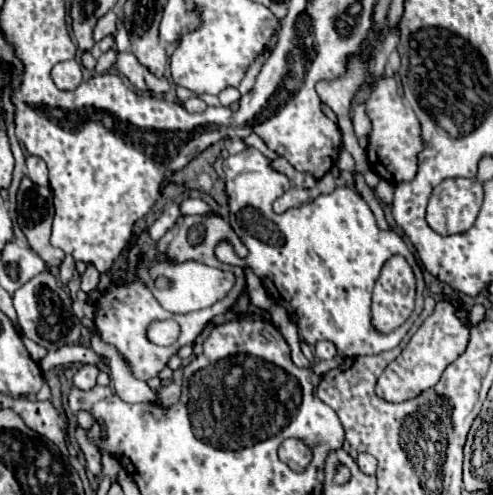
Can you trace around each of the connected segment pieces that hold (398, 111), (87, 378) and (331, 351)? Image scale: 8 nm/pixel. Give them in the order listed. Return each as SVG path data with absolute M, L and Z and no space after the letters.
M384 76L378 82L378 86L374 88L374 92L370 94L366 102L366 112L372 120L372 132L370 132L368 148L366 148L370 170L390 184L412 182L418 172L418 154L422 152L422 146L424 146L422 128L414 110L410 110L402 102L402 96L398 94L398 86L394 78Z
M86 364L82 366L76 374L74 374L74 384L80 388L80 390L90 390L96 386L96 376L98 376L98 366L92 366L92 364Z
M322 340L322 342L318 342L316 344L316 348L314 348L314 354L320 358L320 360L332 360L332 358L336 358L336 346L332 344L332 342L328 342L328 340Z

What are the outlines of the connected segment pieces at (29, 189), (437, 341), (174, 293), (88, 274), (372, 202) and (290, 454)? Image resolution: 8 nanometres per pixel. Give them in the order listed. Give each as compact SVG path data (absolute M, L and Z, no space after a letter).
M22 178L18 190L18 226L22 228L30 248L50 268L58 268L64 260L64 252L50 244L52 218L52 190L36 186L30 178Z
M448 300L436 302L434 312L422 322L418 332L410 338L402 354L386 366L382 376L376 384L376 394L386 402L406 402L410 398L416 398L424 390L438 384L442 372L448 364L452 364L464 350L466 342L470 340L470 328L464 318L458 318L456 306Z
M166 260L162 262L152 262L150 264L150 290L154 294L154 298L160 302L160 306L172 314L186 314L186 312L194 312L194 310L202 310L208 308L212 304L216 304L218 300L226 298L228 292L232 290L236 278L232 272L224 272L218 268L208 268L200 262L184 262L178 264L178 268Z
M88 264L86 266L86 272L82 276L82 290L84 292L92 292L96 288L96 284L98 284L98 276L100 276L100 272L96 270L96 266L94 264Z
M358 174L358 176L356 176L356 192L364 198L364 202L366 202L366 204L370 206L370 210L374 212L378 227L381 230L391 229L385 218L383 208L380 206L380 202L378 202L378 198L374 196L374 190L364 182L364 174Z
M296 438L284 440L282 446L280 446L280 450L278 450L278 456L280 456L280 460L282 460L284 464L288 464L292 470L302 470L302 468L306 468L306 466L310 464L310 460L312 460L312 454L310 454L308 446L306 446L302 440L298 442Z

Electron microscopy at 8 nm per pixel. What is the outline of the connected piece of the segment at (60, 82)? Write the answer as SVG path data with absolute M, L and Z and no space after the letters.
M76 60L58 62L52 68L52 80L60 90L76 90L82 82L82 68Z

